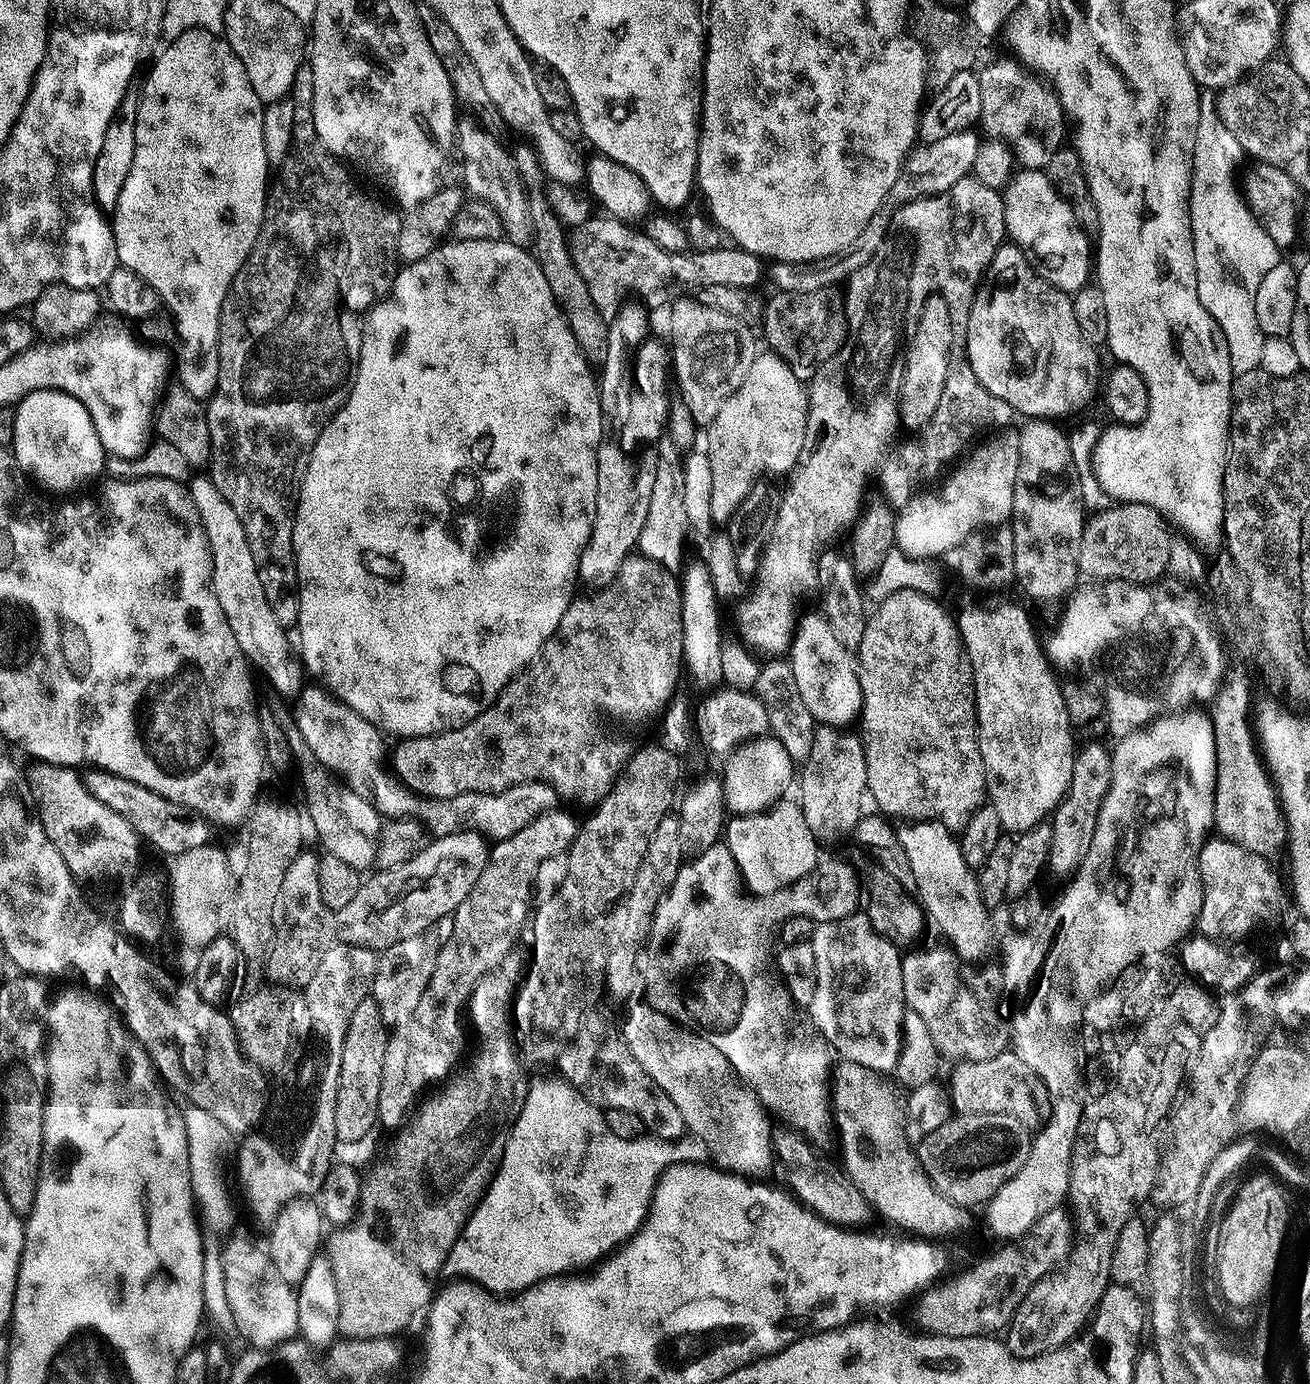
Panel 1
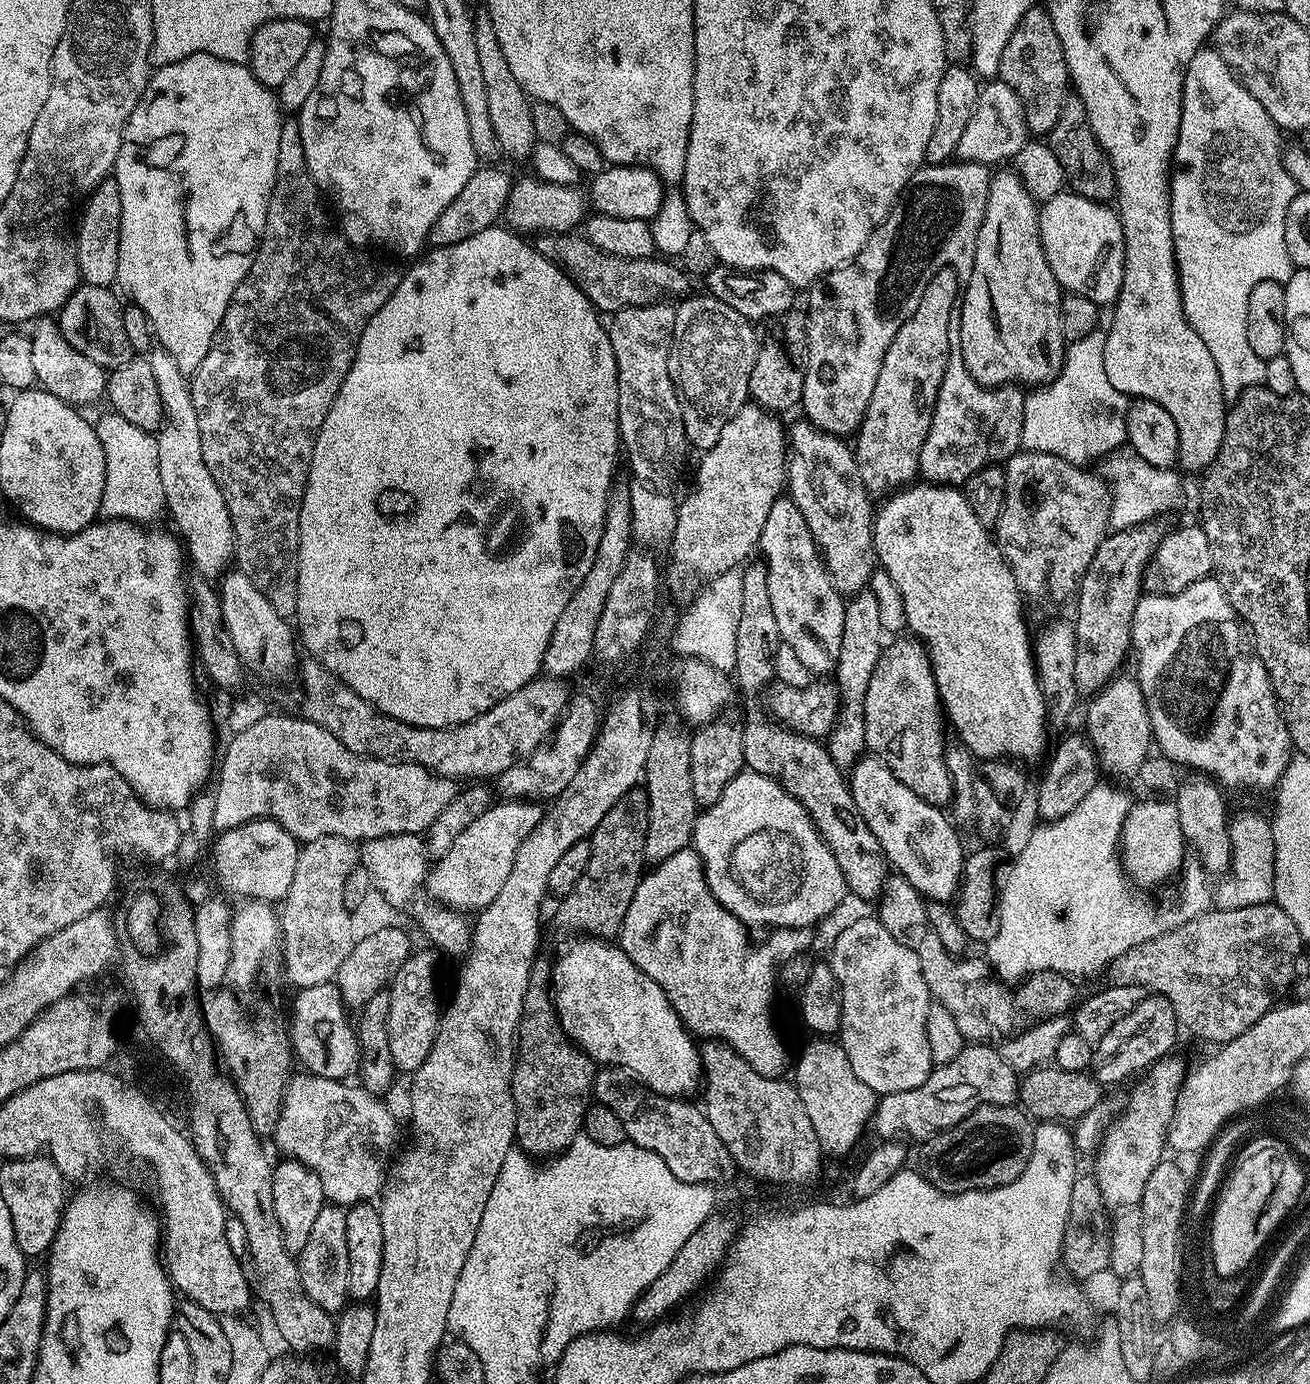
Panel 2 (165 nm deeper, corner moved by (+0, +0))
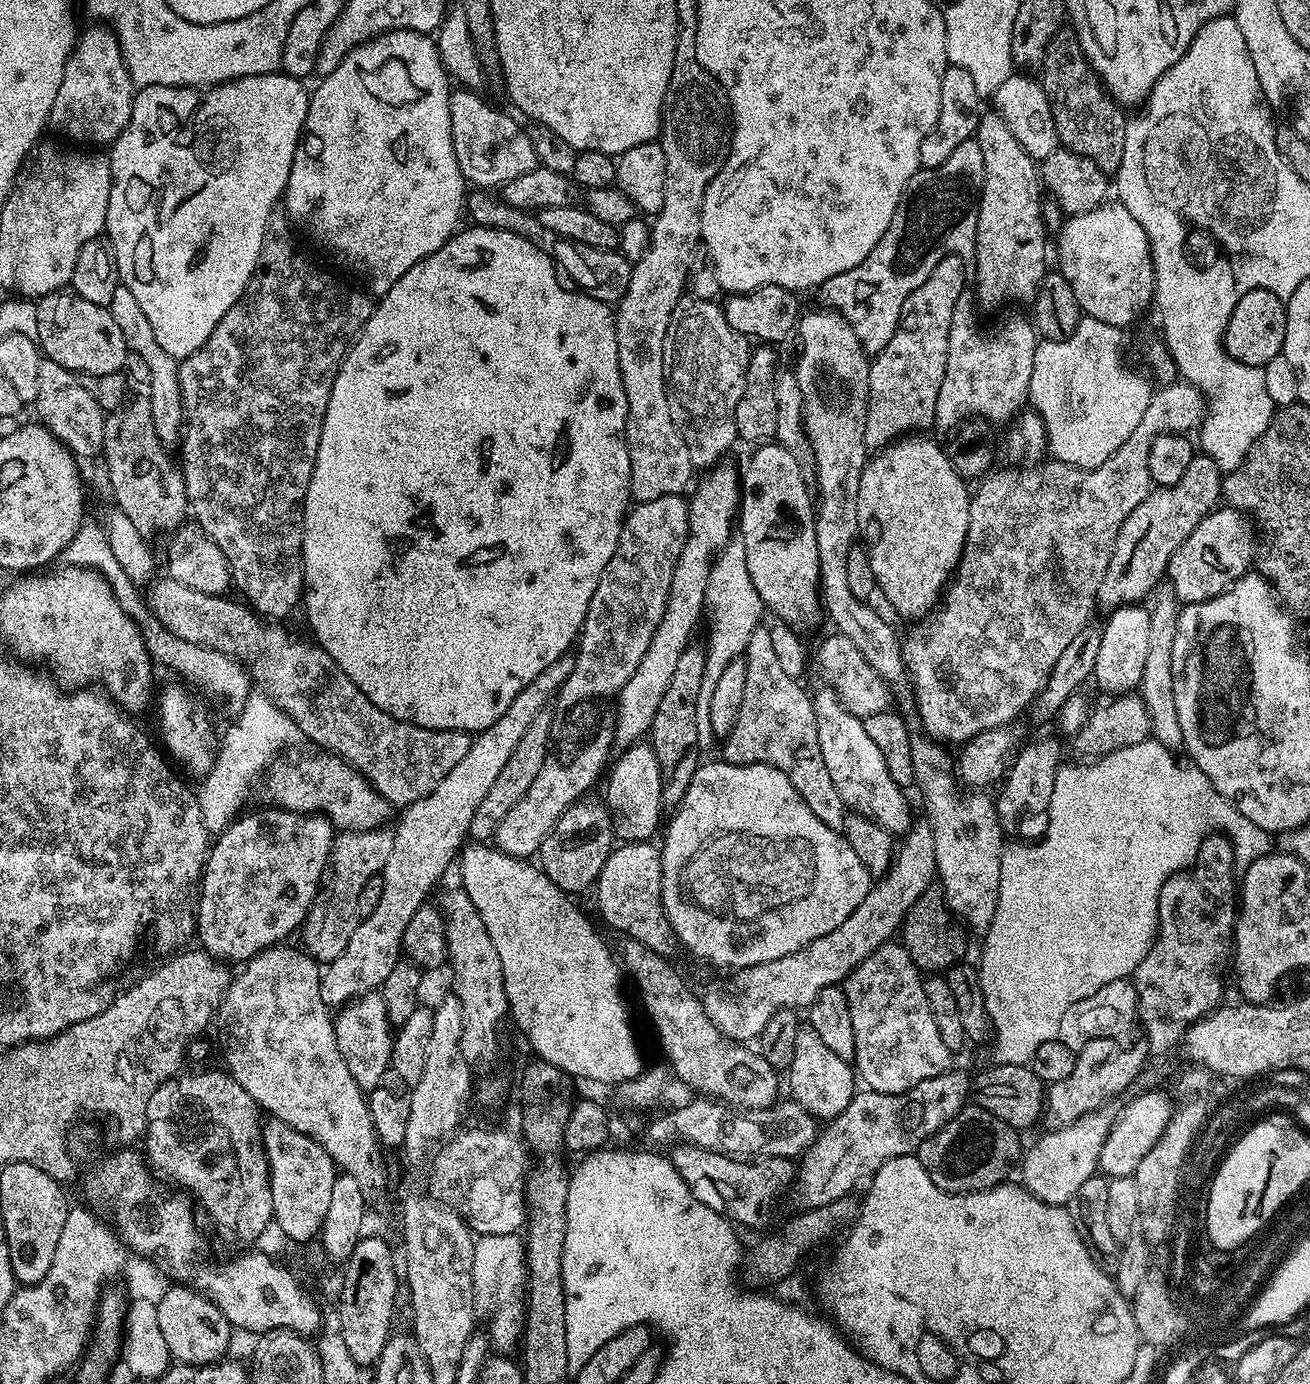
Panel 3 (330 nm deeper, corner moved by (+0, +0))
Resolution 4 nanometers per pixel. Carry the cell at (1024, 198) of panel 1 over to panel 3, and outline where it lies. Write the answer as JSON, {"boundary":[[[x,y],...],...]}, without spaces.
{"boundary":[[[1105,202],[1094,210],[1086,210],[1086,214],[1068,216],[1058,235],[1054,240],[1054,256],[1060,259],[1058,270],[1070,282],[1083,315],[1127,329],[1147,308],[1149,311],[1156,291],[1152,251],[1146,230],[1138,226],[1126,206]]]}

